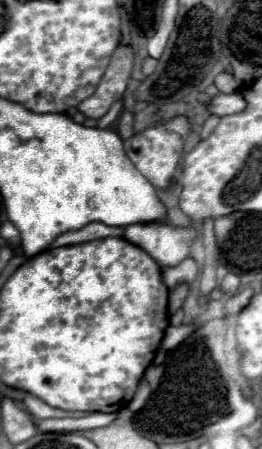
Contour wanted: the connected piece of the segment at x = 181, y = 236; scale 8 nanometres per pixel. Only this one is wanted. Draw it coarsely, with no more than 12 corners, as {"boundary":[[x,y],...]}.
{"boundary":[[164,223],[129,225],[125,239],[161,269],[189,255],[195,231]]}

